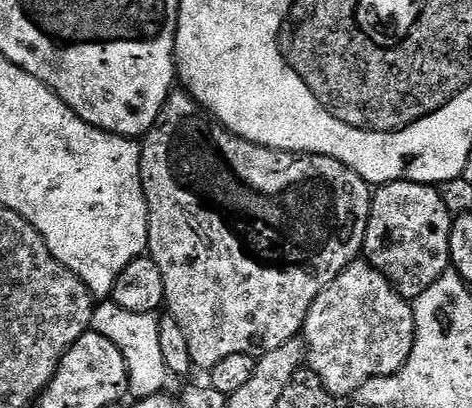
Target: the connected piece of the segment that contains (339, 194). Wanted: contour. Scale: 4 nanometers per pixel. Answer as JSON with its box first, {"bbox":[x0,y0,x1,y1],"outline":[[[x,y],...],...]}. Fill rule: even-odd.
{"bbox":[140,92,373,372],"outline":[[[174,92],[170,94],[161,115],[155,120],[140,143],[141,151],[141,183],[149,209],[149,249],[148,257],[159,264],[159,272],[163,272],[163,288],[165,289],[165,306],[167,314],[174,318],[175,323],[183,330],[190,348],[190,358],[194,367],[202,366],[205,372],[209,372],[220,361],[229,356],[249,354],[260,356],[267,352],[275,352],[275,348],[283,348],[288,342],[294,341],[304,331],[307,312],[311,304],[322,292],[333,283],[336,278],[353,262],[362,257],[365,249],[365,233],[367,232],[367,220],[373,207],[373,194],[370,187],[365,184],[346,184],[339,186],[333,184],[327,176],[311,176],[305,174],[305,154],[294,154],[293,160],[303,160],[303,178],[297,182],[291,182],[283,186],[281,190],[259,190],[255,184],[251,184],[245,176],[239,174],[235,168],[235,158],[227,158],[223,152],[223,140],[211,138],[211,134],[225,134],[228,129],[215,120],[207,120],[207,115],[201,109],[201,105],[194,100],[188,92]]]}

